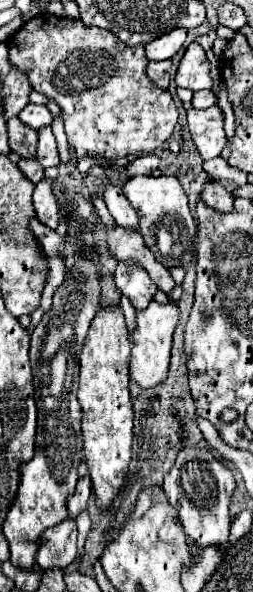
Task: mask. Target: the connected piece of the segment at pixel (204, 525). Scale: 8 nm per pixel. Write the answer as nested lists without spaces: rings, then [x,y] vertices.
[[[185,448],[179,452],[175,466],[165,476],[163,490],[167,492],[173,504],[179,504],[179,520],[189,538],[195,540],[199,548],[217,546],[219,550],[227,548],[231,514],[229,504],[235,490],[233,472],[217,462],[207,448]]]

